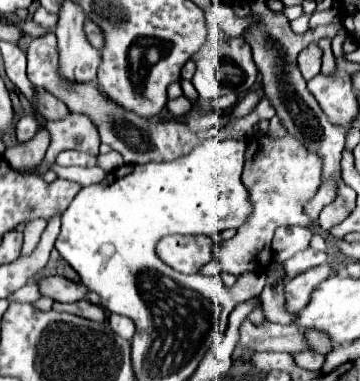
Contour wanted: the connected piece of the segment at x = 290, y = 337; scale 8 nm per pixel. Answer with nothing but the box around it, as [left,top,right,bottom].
[241,319,311,353]

